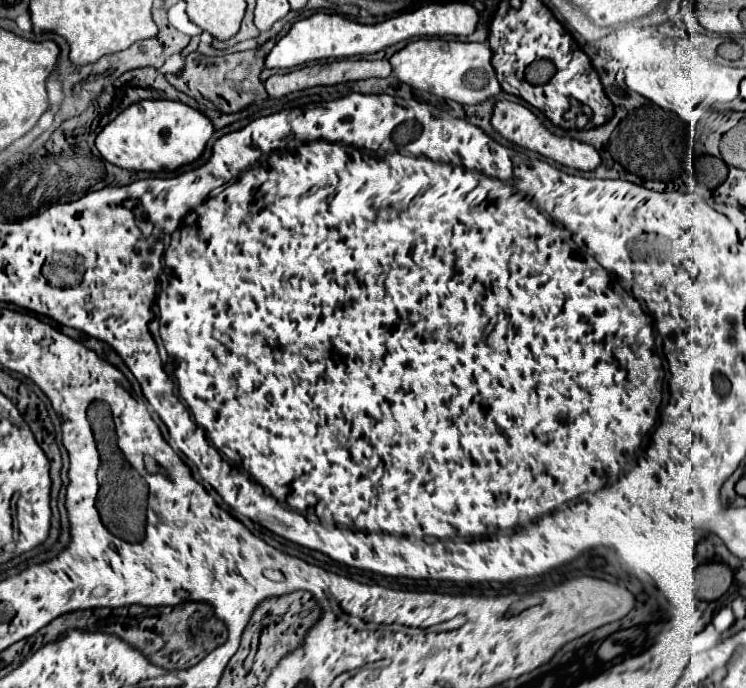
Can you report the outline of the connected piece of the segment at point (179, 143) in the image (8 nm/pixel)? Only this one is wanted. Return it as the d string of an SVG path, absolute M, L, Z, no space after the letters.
M142 100L126 108L98 134L96 148L114 166L158 172L168 170L168 166L178 166L184 158L186 164L198 160L212 132L212 122L200 110L172 100Z

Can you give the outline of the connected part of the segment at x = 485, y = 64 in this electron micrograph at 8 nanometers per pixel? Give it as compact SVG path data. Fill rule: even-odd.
M414 40L406 44L400 52L390 58L394 74L404 84L436 94L438 98L454 100L460 104L480 104L492 96L500 94L500 84L496 72L490 64L492 50L486 44L478 42L458 42L458 40Z

